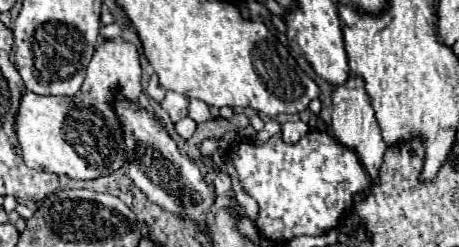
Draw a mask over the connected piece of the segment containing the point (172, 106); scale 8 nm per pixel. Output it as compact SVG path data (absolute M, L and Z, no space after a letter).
M167 91L165 99L161 101L161 107L171 115L173 123L177 123L183 117L187 117L187 97L179 95L175 91Z

